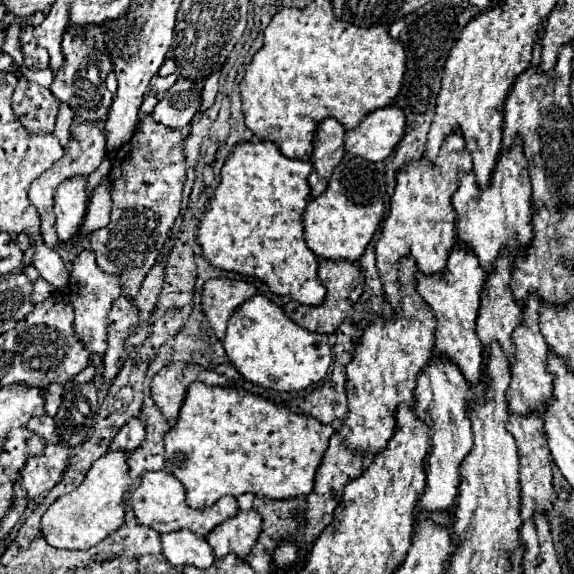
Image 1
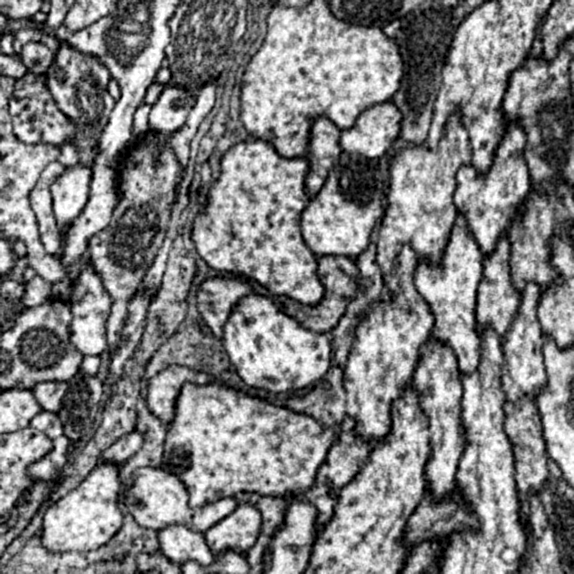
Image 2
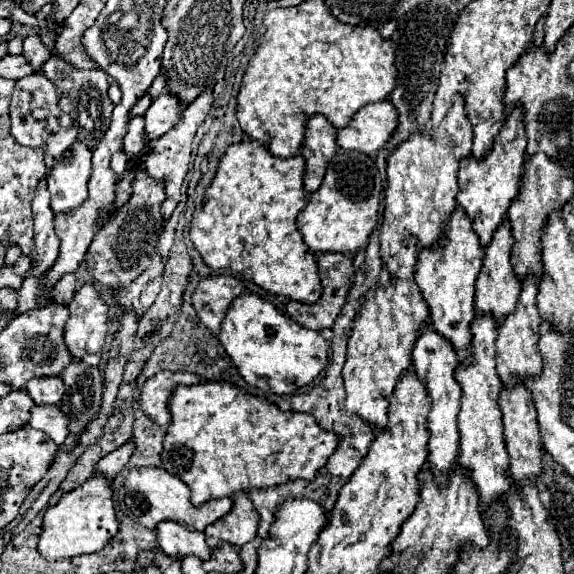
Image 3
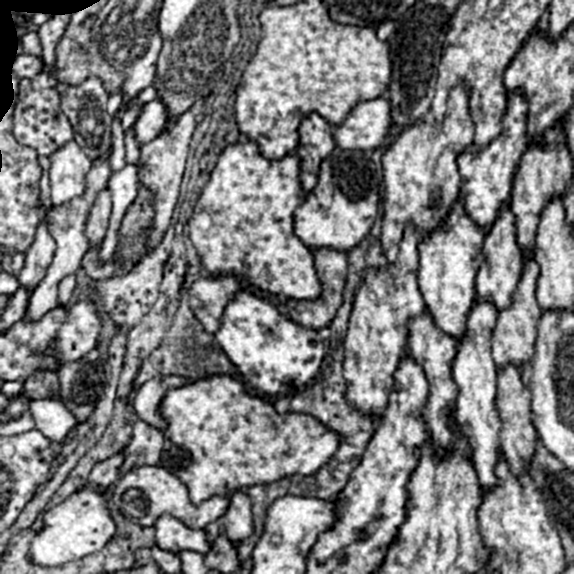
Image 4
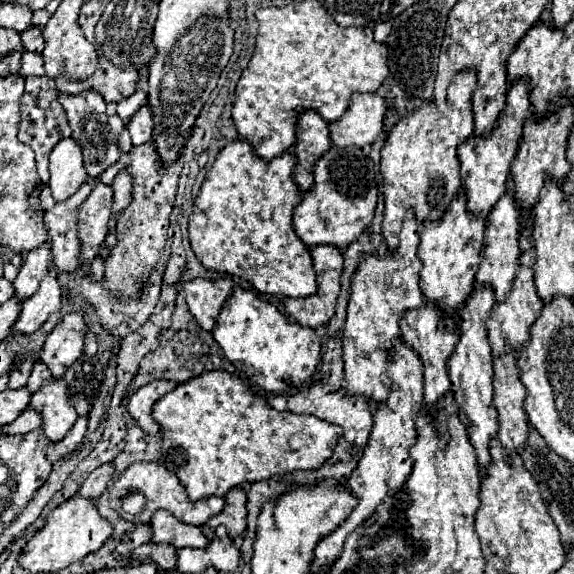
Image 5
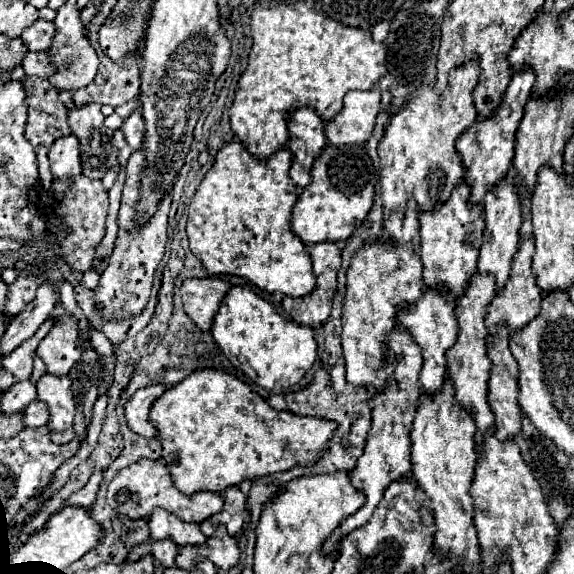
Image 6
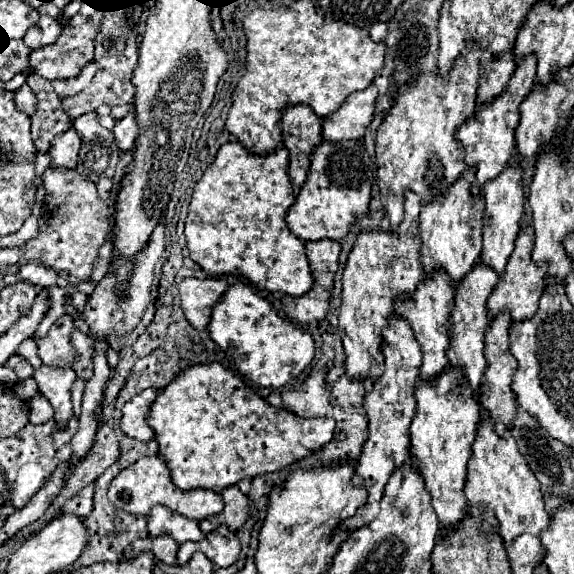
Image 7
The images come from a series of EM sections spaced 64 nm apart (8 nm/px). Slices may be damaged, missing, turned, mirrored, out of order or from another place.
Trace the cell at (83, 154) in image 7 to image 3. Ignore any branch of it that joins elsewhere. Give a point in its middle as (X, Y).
(82, 94)

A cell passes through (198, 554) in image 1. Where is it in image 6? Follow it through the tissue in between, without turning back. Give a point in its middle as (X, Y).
(163, 525)

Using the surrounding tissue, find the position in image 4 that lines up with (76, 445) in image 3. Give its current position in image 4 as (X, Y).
(76, 445)

